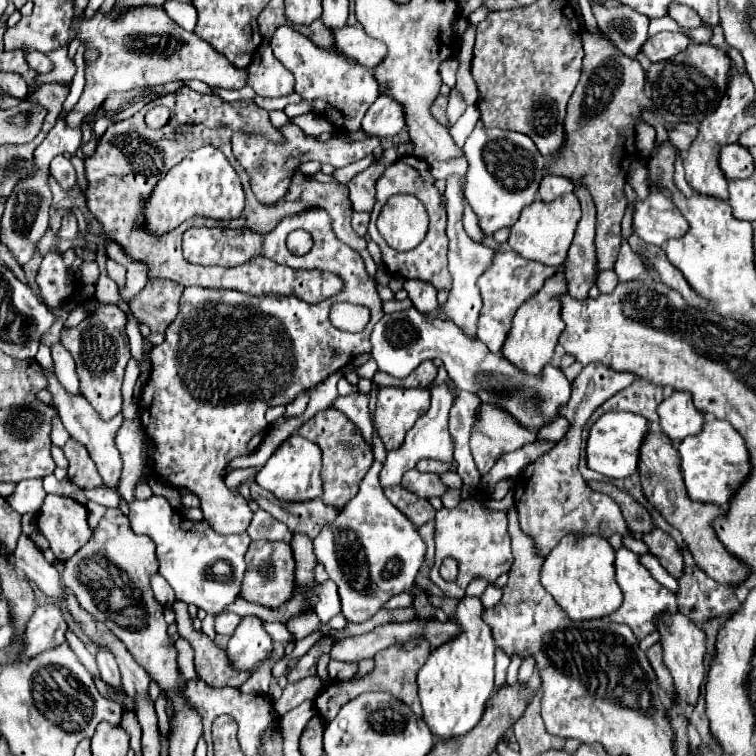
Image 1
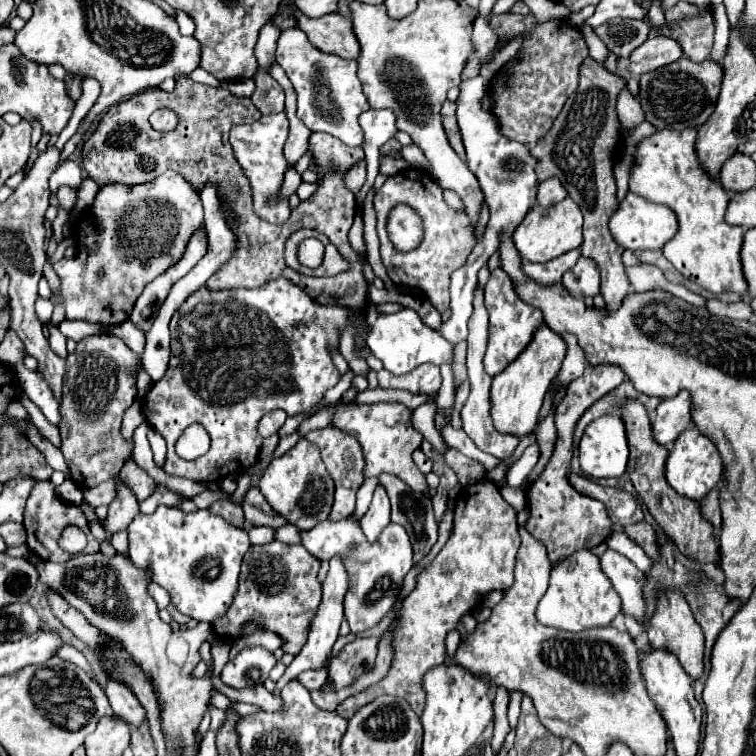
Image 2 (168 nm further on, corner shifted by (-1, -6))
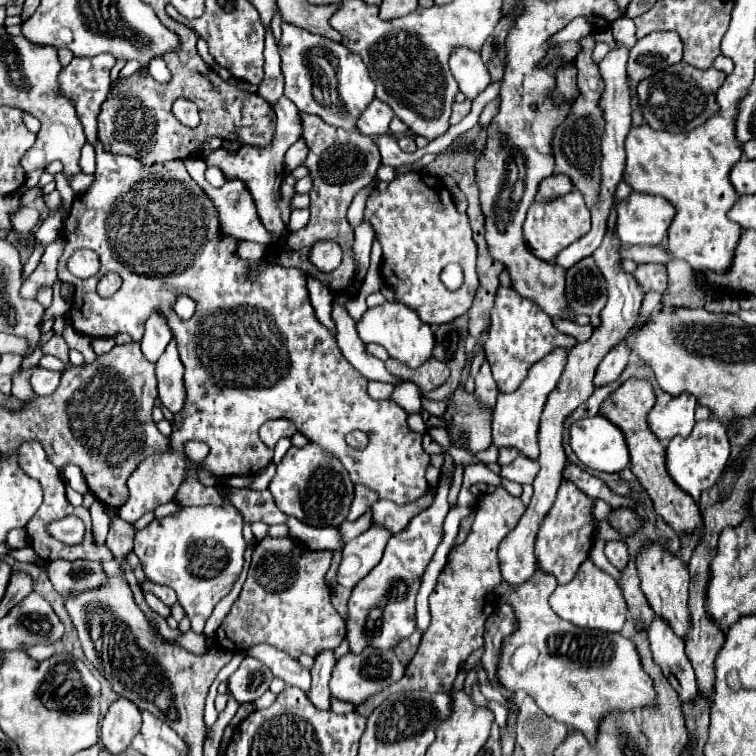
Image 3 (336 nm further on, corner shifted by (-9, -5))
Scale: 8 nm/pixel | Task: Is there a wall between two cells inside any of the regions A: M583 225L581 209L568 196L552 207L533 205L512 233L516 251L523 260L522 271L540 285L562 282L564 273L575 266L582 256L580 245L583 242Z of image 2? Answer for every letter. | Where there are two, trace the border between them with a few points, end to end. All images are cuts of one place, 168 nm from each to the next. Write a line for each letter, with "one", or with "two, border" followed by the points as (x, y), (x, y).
A: two, border (579, 247), (571, 248), (549, 260), (537, 263), (523, 261)

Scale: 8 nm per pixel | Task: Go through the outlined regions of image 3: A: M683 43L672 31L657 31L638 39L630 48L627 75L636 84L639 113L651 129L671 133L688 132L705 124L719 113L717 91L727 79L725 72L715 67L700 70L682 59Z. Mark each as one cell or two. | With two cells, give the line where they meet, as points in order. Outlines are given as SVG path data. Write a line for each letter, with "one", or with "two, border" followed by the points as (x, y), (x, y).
A: two, border (681, 59), (658, 70), (635, 83)

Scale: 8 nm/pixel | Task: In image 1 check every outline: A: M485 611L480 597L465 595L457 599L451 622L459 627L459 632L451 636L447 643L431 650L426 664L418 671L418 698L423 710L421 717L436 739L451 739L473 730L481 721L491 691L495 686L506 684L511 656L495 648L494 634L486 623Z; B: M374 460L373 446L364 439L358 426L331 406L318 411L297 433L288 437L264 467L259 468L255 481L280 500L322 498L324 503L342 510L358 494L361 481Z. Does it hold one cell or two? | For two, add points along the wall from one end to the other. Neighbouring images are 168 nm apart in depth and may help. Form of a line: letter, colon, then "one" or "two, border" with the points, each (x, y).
A: two, border (495, 648), (494, 667), (495, 685)
B: two, border (297, 433), (311, 440), (320, 450), (322, 462), (320, 469), (321, 497)

